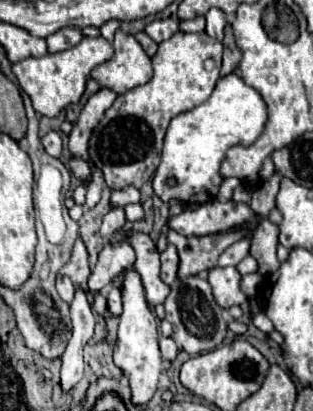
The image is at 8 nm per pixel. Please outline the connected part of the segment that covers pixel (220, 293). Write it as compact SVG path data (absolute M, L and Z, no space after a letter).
M215 267L209 271L209 283L219 307L227 309L247 303L247 295L241 291L241 277L235 267Z

